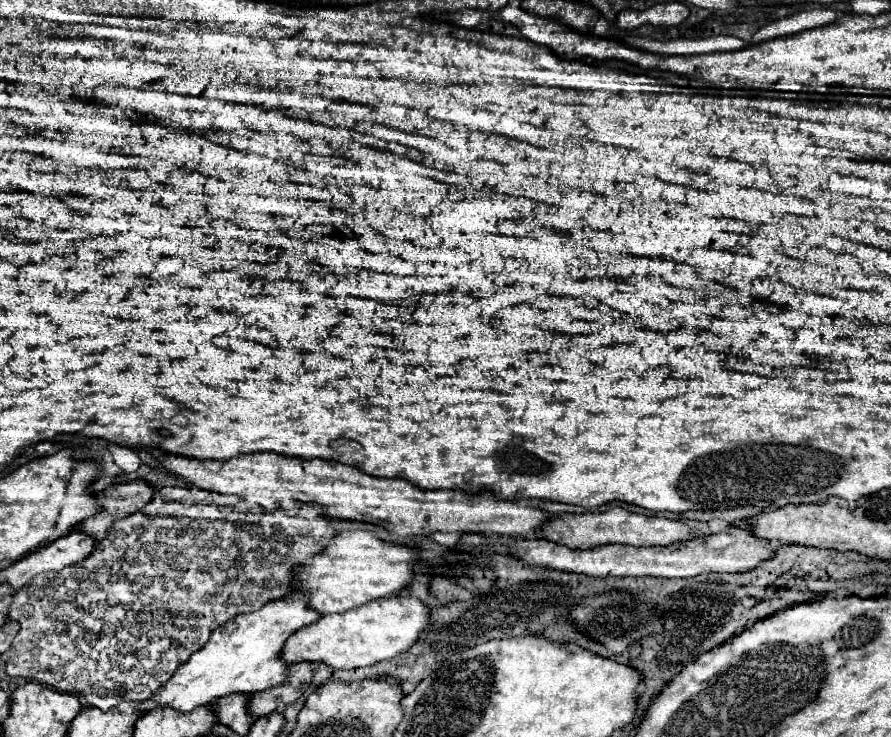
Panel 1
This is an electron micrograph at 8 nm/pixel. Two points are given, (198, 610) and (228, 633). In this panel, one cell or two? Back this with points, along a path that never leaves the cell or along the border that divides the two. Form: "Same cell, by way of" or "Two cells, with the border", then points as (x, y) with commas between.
Two cells, with the border (191, 655), (207, 643), (211, 632), (214, 632), (219, 626), (230, 622), (239, 614), (254, 612), (259, 610), (259, 608)

